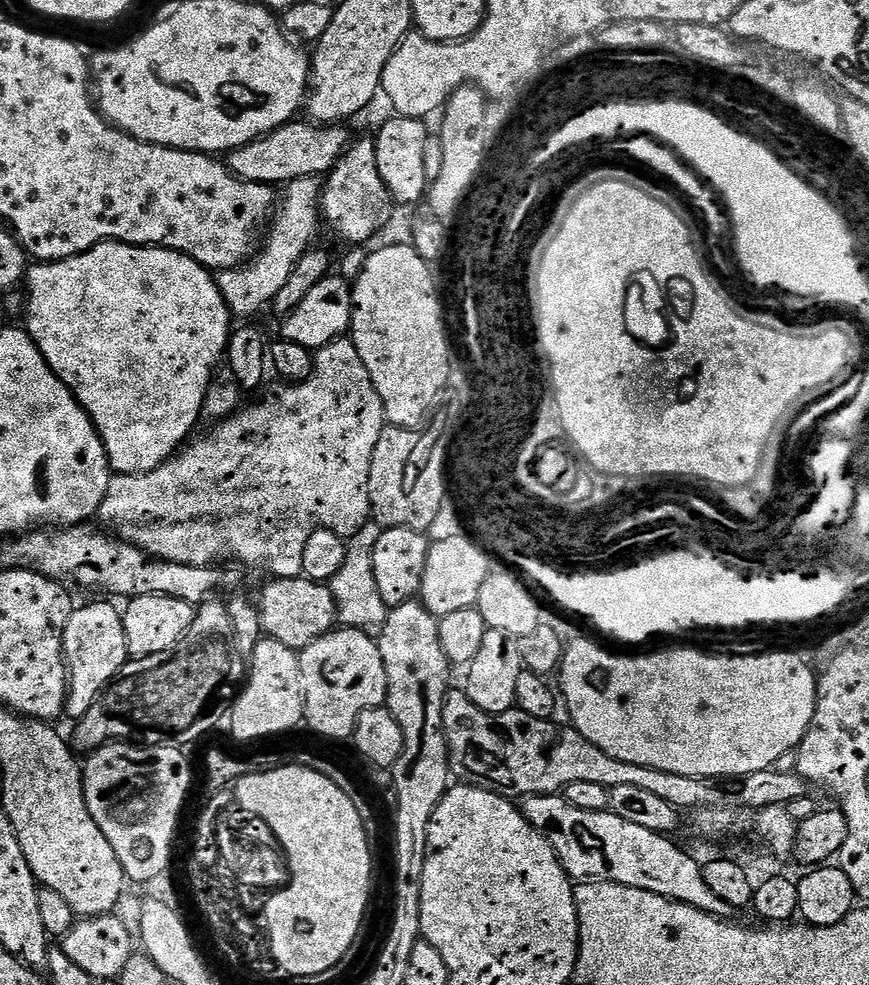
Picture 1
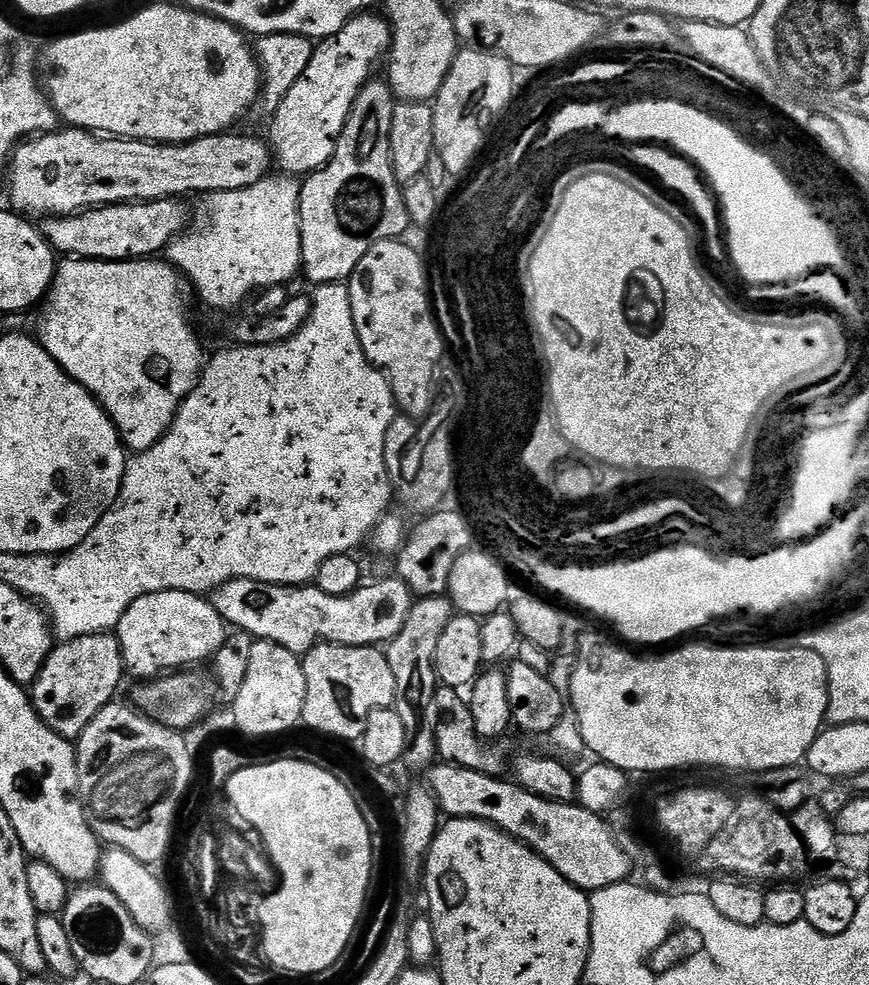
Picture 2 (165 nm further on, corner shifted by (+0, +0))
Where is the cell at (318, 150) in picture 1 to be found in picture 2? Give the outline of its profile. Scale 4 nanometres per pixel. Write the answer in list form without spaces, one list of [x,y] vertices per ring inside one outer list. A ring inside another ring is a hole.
[[[71,126],[63,130],[37,134],[16,145],[6,171],[8,196],[17,213],[51,218],[110,204],[184,198],[187,192],[242,190],[263,180],[274,164],[269,145],[256,136],[221,134],[187,140],[185,144],[153,144],[101,138]]]

